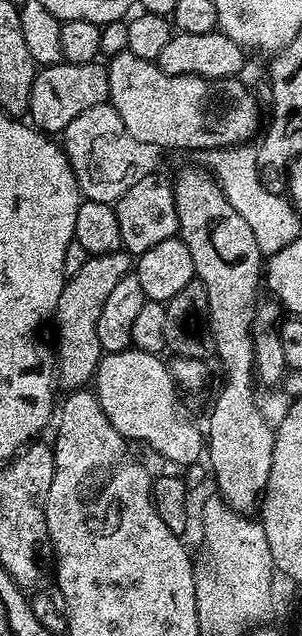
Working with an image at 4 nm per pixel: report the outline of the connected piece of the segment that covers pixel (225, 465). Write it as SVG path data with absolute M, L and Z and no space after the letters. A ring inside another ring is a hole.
M202 166L187 167L179 176L174 176L175 204L177 205L177 221L179 222L178 238L189 245L189 253L193 257L195 278L205 285L205 297L209 309L209 329L213 329L215 355L223 366L223 388L215 399L215 408L205 423L205 459L211 462L211 471L215 474L214 490L223 496L223 500L235 511L245 516L260 506L263 493L267 489L269 473L273 465L273 445L275 432L272 424L267 424L259 403L255 400L255 354L253 353L253 317L257 300L261 291L261 272L265 267L265 256L257 245L257 237L253 237L253 229L219 188L219 181L210 171Z

